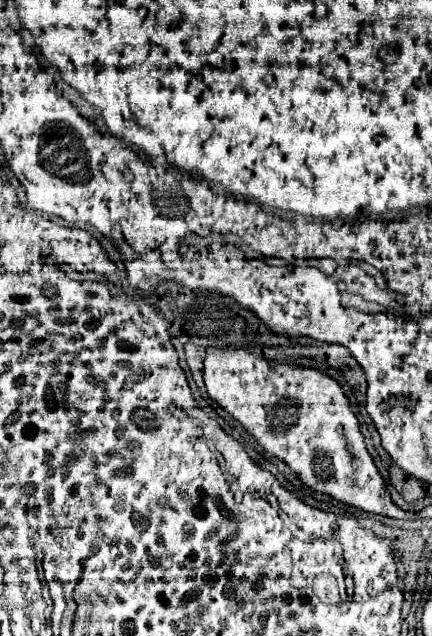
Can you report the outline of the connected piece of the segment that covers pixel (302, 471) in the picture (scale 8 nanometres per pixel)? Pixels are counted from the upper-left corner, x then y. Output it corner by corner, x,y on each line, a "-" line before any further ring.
216,349
204,361
204,383
210,399
240,421
266,453
284,461
304,487
368,513
404,519
404,511
392,503
366,451
358,419
334,379
316,369
270,365
246,351

